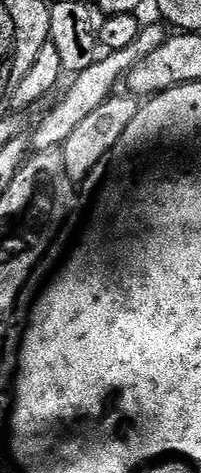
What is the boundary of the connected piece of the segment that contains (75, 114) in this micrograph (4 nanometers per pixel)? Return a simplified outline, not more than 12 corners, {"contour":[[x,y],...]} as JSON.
{"contour":[[141,26],[126,47],[79,72],[61,103],[40,123],[48,145],[59,145],[116,82],[158,45],[166,31]]}

